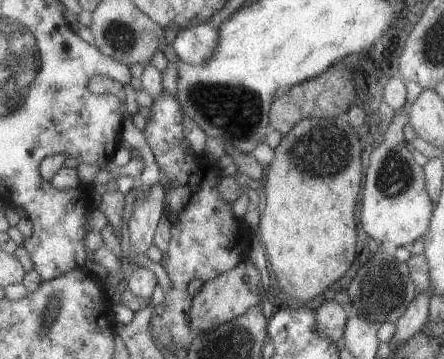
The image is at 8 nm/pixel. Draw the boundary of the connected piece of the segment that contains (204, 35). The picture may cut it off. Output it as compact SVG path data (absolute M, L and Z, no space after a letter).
M208 22L182 29L174 40L173 49L180 61L188 65L204 65L218 47L218 30Z

